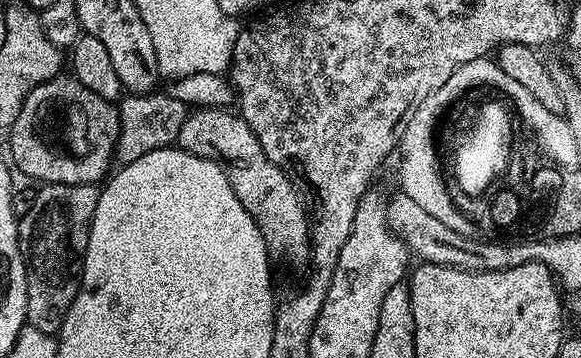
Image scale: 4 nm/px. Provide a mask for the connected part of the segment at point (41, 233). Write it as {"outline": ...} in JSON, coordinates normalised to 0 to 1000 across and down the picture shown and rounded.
{"outline":[[[76,514],[65,542],[59,542],[50,589],[33,620],[33,687],[40,704],[40,732],[46,737],[46,905],[64,913],[64,925],[95,936],[126,858],[126,835],[136,810],[136,779],[143,768],[143,715],[153,679],[153,645],[160,601],[167,589],[172,520],[162,517],[84,517]]]}

